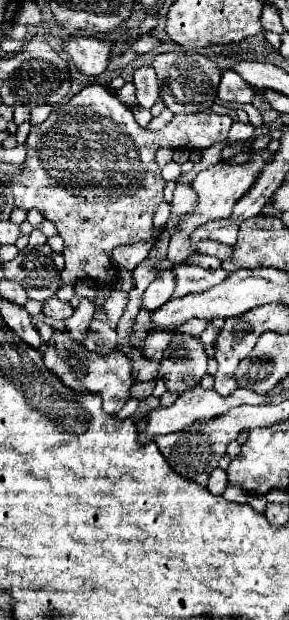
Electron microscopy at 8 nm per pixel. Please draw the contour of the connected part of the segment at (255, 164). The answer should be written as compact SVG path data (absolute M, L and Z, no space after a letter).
M263 152L263 154L257 154L247 164L231 164L231 166L215 164L215 166L211 166L211 168L207 168L207 170L203 170L203 172L197 174L197 178L191 182L191 188L197 194L195 208L193 208L193 212L181 216L181 220L179 220L179 224L175 228L175 234L171 238L171 244L169 244L167 258L173 264L181 262L183 258L187 258L191 254L189 238L191 238L191 234L193 234L195 228L199 228L205 222L217 220L217 218L227 218L227 214L231 214L231 206L235 206L235 202L251 188L251 182L255 182L255 178L257 178L259 170L263 168L263 162L267 162L267 158L271 158L271 154L269 152Z

